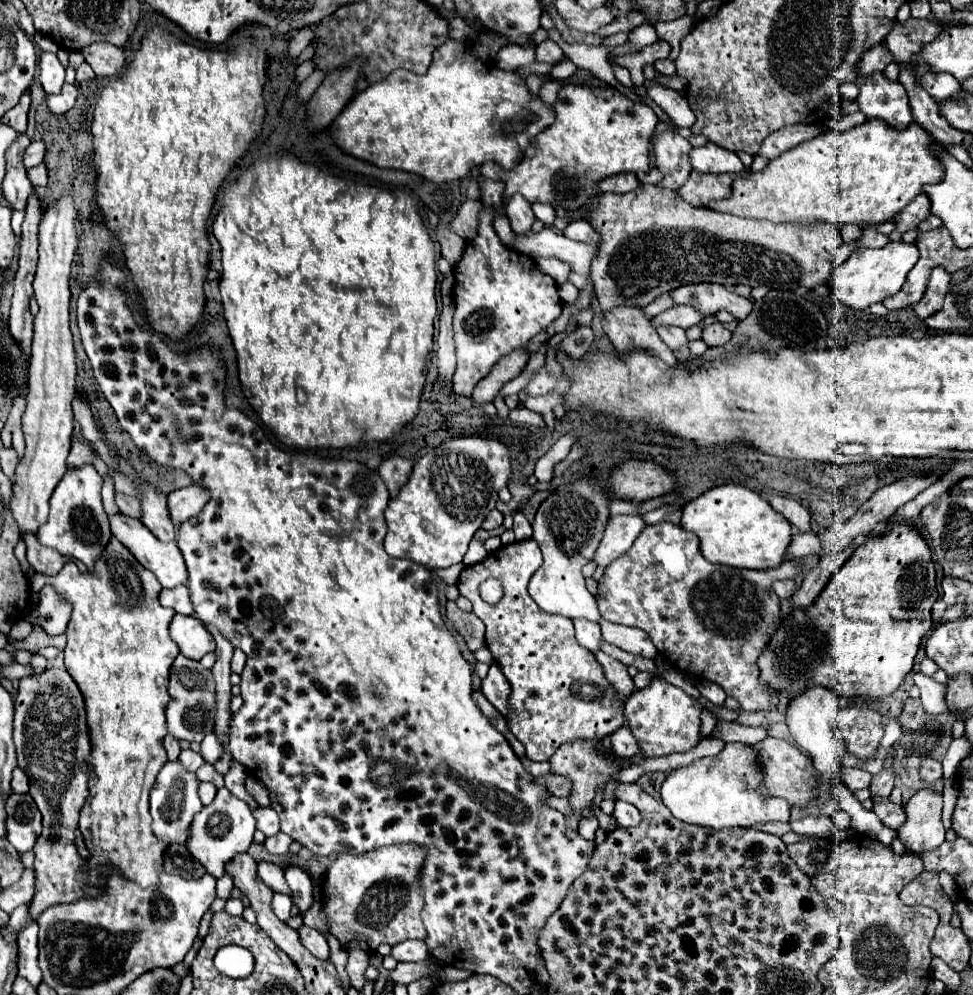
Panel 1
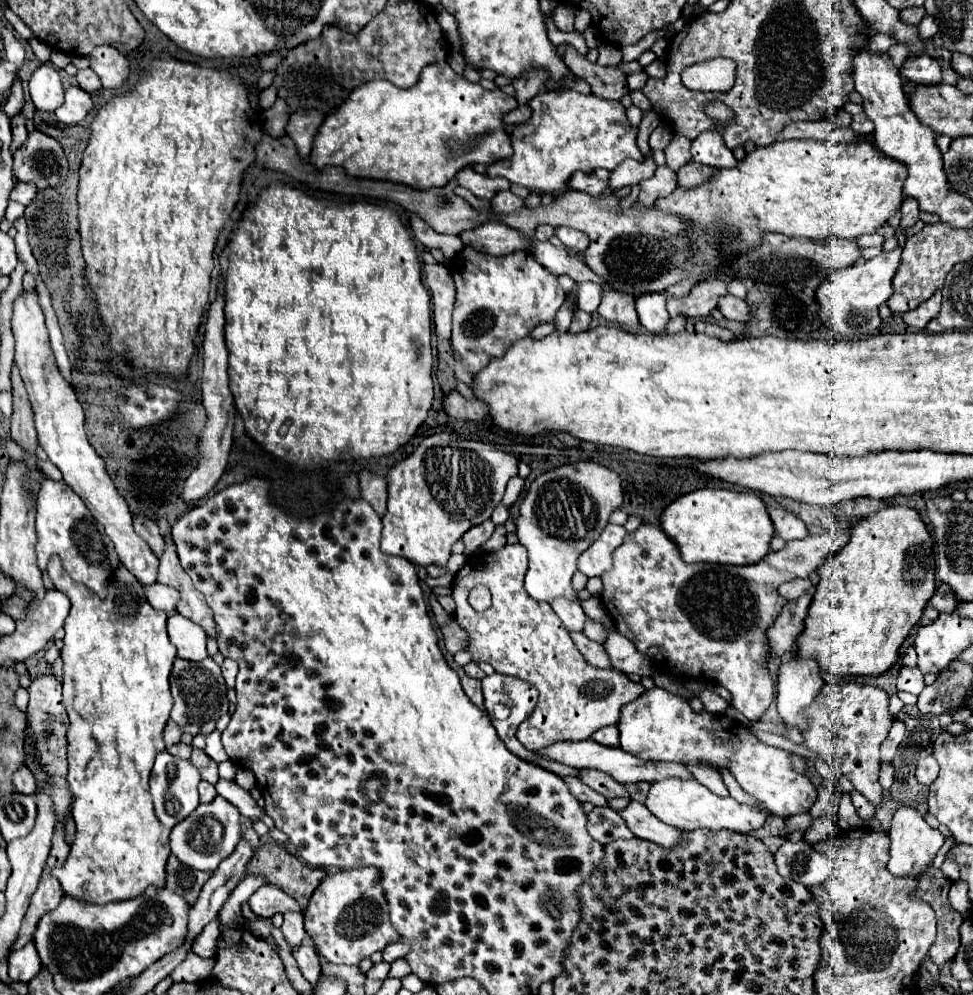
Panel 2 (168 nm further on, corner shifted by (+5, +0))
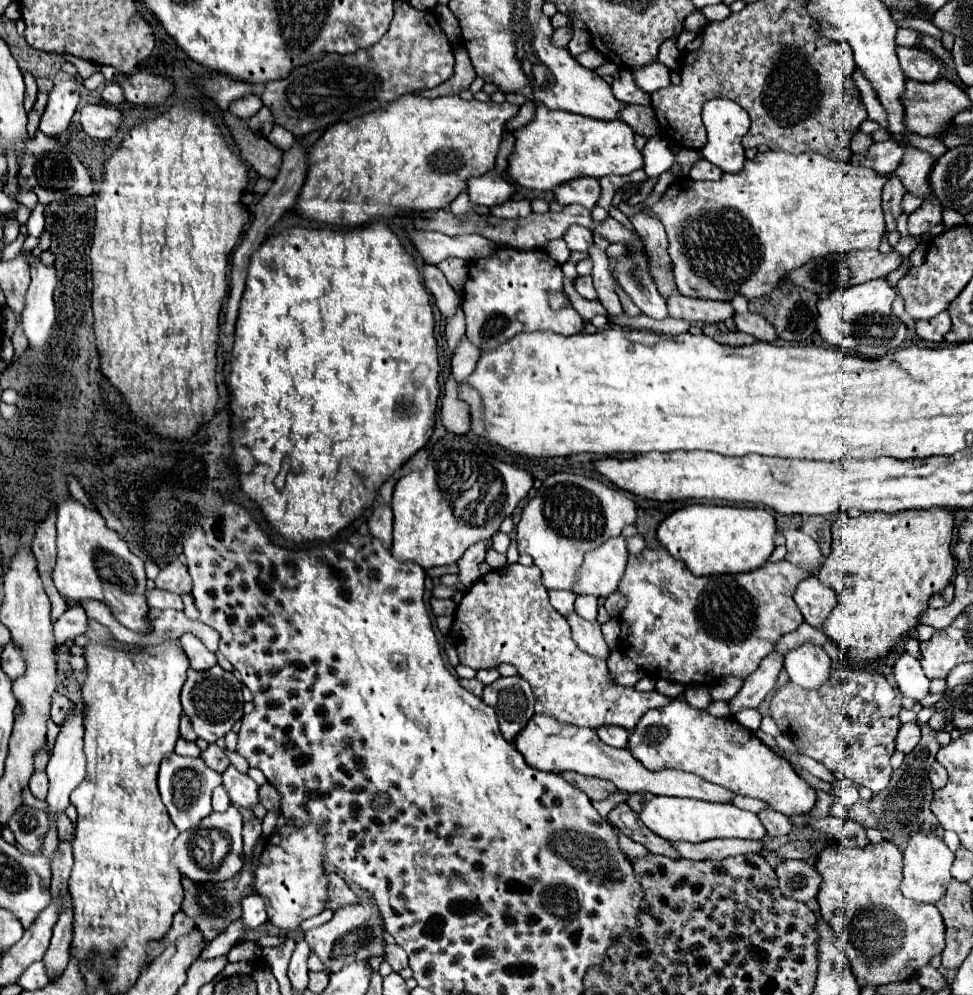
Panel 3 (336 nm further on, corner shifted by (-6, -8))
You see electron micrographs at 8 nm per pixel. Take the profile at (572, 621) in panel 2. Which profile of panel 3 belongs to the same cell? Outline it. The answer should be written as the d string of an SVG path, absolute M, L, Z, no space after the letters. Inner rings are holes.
M549 591L549 599L551 599L551 605L563 615L563 617L569 617L575 609L573 609L573 603L575 603L575 593L571 591Z

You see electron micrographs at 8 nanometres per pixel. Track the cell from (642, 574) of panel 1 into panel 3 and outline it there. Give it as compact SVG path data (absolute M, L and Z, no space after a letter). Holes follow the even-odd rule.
M645 547L639 557L629 555L627 571L619 583L619 591L627 597L627 607L621 613L623 653L649 675L681 685L713 685L729 675L747 679L759 667L761 659L775 649L777 641L803 623L801 611L793 605L793 591L809 575L813 573L795 567L795 563L779 561L765 563L749 573L695 577L687 565L675 559L665 547Z

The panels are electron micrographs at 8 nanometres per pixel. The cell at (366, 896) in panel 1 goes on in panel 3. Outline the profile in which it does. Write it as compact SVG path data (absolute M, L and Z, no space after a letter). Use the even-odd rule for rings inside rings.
M367 891L359 893L357 903L339 907L333 913L333 919L317 929L309 929L305 933L305 941L309 943L311 951L331 969L331 973L347 967L349 963L357 961L369 961L371 957L385 957L385 927L383 917L379 915L379 907L375 899Z

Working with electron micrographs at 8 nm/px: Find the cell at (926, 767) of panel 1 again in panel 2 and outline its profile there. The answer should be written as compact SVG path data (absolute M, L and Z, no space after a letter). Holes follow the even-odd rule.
M926 757L916 767L916 779L924 785L930 785L938 775L938 763L934 757Z

